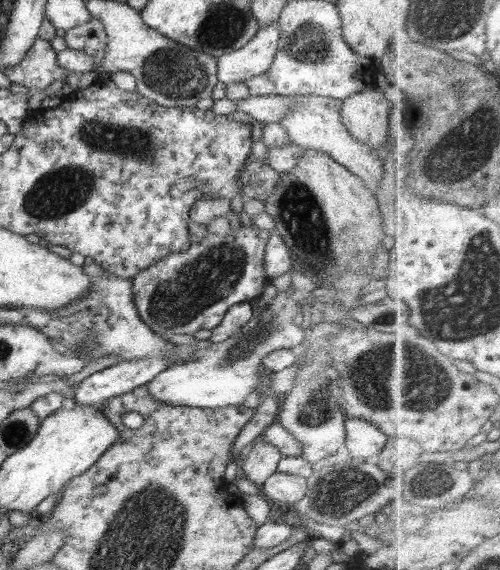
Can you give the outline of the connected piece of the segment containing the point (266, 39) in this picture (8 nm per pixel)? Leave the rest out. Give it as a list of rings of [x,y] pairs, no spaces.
[[[274,21],[260,27],[243,48],[218,58],[218,80],[227,85],[265,74],[275,60],[281,33],[280,22]]]

